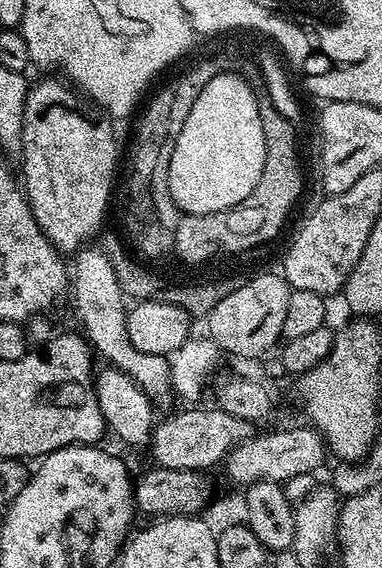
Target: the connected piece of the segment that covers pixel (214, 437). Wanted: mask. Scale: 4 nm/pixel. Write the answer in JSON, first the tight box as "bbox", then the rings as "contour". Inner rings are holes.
{"bbox":[148,407,252,471],"contour":[[[186,407],[183,413],[174,413],[157,422],[154,426],[154,433],[150,437],[148,452],[154,456],[153,464],[160,468],[176,468],[182,471],[195,469],[199,471],[210,471],[214,464],[225,462],[230,455],[230,450],[241,445],[252,436],[251,422],[232,415],[220,407],[214,409],[194,409],[198,407]]]}

